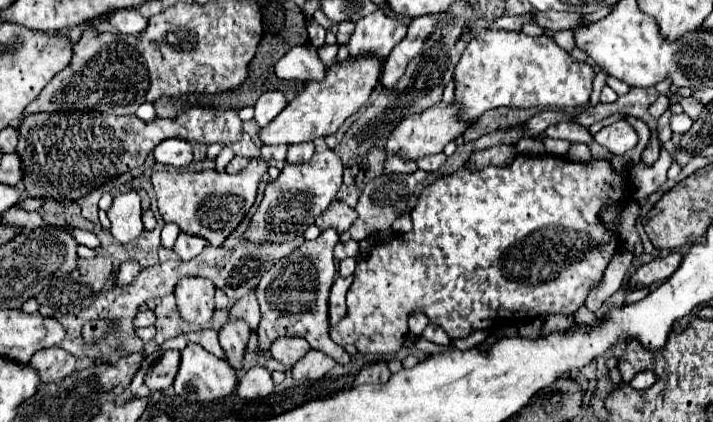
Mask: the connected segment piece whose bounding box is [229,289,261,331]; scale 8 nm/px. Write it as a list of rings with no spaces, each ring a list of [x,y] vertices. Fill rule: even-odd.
[[[251,289],[247,295],[243,295],[243,299],[239,299],[233,307],[231,307],[231,313],[229,317],[237,317],[237,319],[245,319],[253,331],[257,329],[257,323],[259,323],[259,303],[257,303],[257,295],[255,295],[255,289]]]

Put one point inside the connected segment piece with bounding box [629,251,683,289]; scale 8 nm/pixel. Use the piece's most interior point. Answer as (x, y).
(658, 270)

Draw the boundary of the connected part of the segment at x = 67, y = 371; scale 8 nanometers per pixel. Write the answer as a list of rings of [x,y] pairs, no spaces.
[[[51,347],[45,351],[37,351],[33,359],[29,361],[29,367],[37,371],[39,379],[43,383],[49,381],[61,381],[63,377],[71,375],[75,371],[75,357],[61,347]]]

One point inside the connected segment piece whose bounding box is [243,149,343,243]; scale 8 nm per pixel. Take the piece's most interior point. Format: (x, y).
(292, 202)

